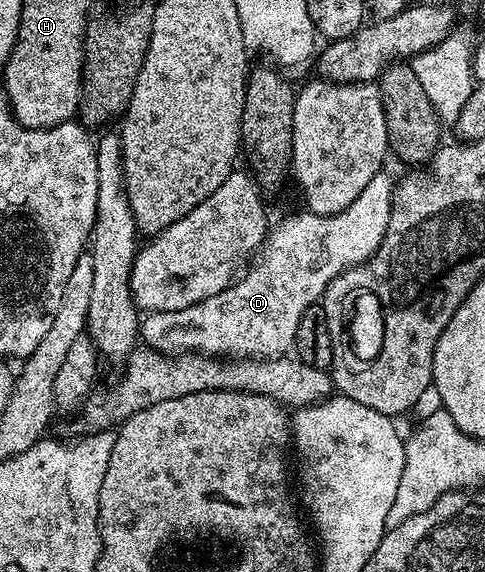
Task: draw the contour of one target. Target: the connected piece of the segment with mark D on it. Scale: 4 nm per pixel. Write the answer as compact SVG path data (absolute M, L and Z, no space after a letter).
M380 173L348 208L336 215L315 215L301 209L270 228L265 246L258 256L255 271L248 270L230 287L215 296L205 297L196 304L176 312L152 311L141 319L141 339L153 351L164 353L202 353L212 357L246 357L248 359L278 359L294 348L297 325L305 317L305 309L322 300L325 289L342 271L357 267L377 250L389 229L389 217L395 200L396 180Z

